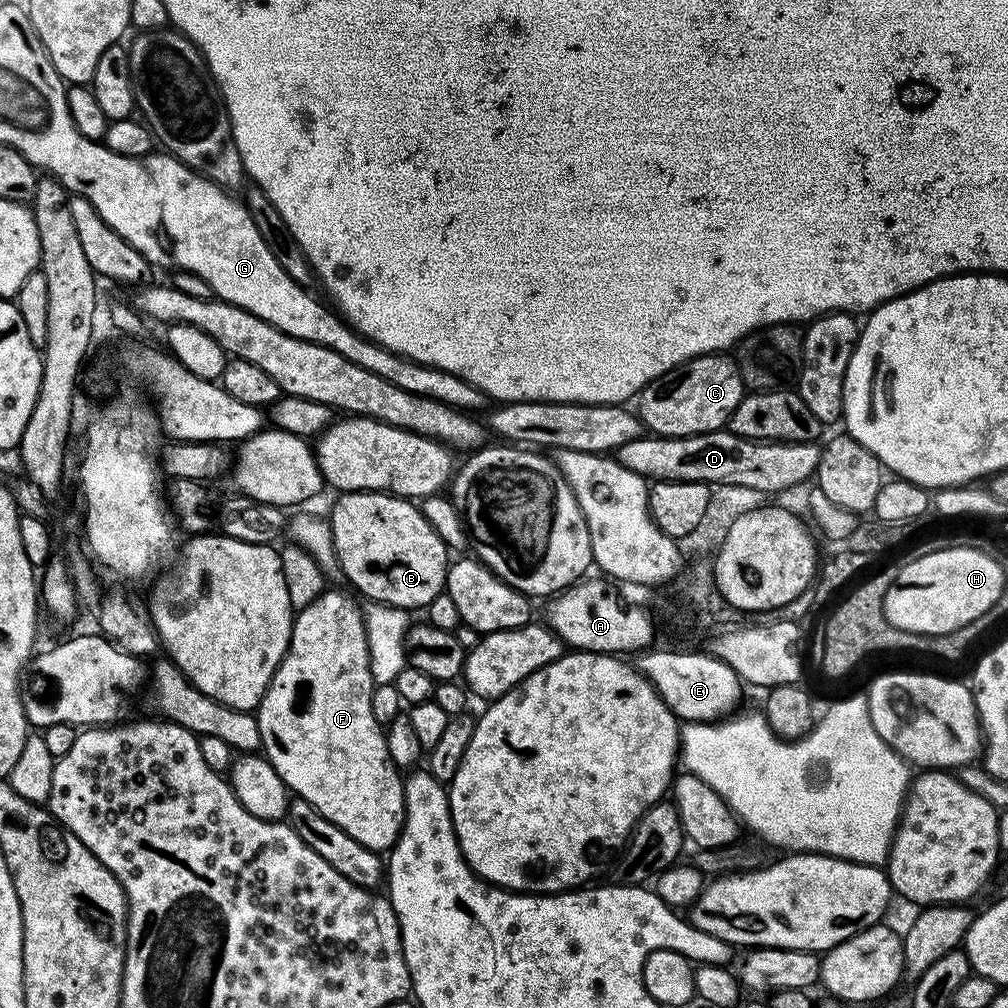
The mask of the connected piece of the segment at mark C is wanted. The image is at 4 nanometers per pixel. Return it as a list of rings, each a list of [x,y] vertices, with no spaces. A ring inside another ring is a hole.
[[[709,354],[695,356],[678,368],[661,376],[658,380],[651,380],[638,393],[640,412],[638,419],[649,433],[657,436],[697,436],[703,432],[719,432],[727,425],[728,419],[738,410],[738,406],[746,395],[746,385],[740,373],[739,363],[732,360],[728,354]]]

